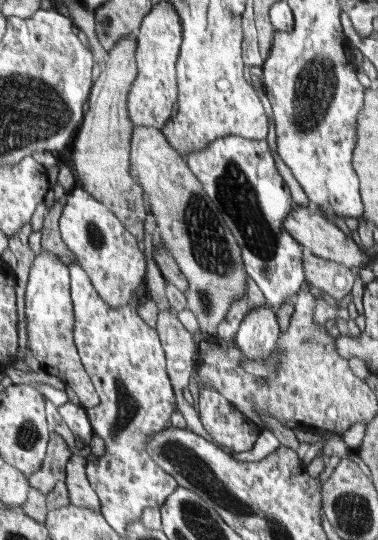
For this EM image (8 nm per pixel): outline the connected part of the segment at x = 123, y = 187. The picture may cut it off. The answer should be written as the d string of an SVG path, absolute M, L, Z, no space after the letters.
M135 33L123 36L109 51L105 69L95 80L94 88L91 88L86 119L83 120L70 152L77 174L76 186L86 189L91 196L102 201L133 236L143 241L147 210L143 188L131 176L130 151L134 125L130 120L130 110L127 109L134 80L138 78L137 52L138 40Z

